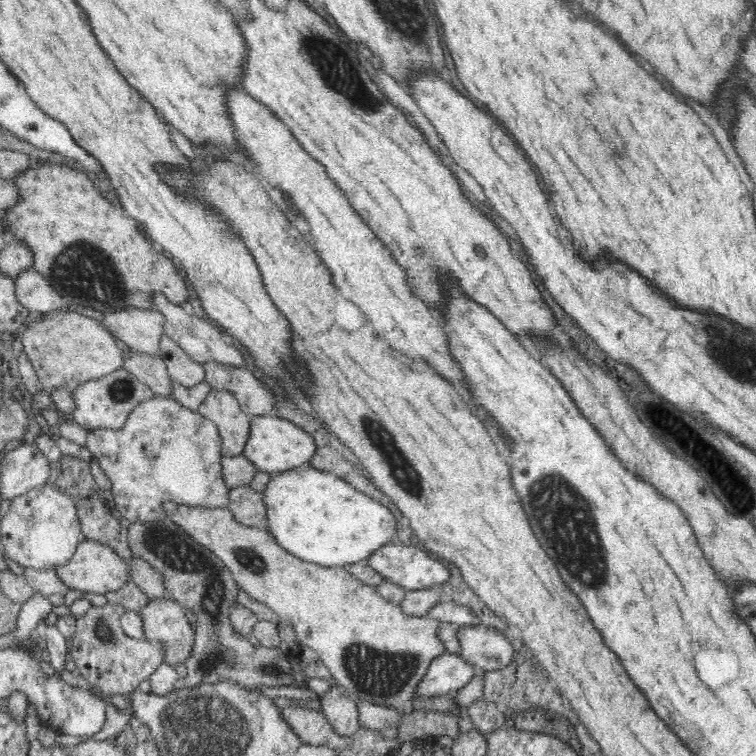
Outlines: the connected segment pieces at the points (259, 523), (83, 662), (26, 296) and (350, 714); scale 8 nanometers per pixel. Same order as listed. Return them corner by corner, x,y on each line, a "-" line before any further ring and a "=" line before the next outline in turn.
248,485
232,488
227,492
227,510
235,523
248,527
264,528
263,497
=
113,605
92,607
76,622
70,648
71,659
90,686
107,696
135,691
142,680
148,680
155,668
164,663
163,642
152,642
145,638
135,640
124,634
124,631
=
34,268
18,274
14,280
16,298
26,310
44,315
63,310
64,298
=
331,686
319,699
321,711
336,734
342,737
350,736
360,728
354,698
341,687

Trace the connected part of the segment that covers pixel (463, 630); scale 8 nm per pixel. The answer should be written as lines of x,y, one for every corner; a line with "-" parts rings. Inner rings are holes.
462,625
458,628
458,654
474,668
493,671
512,662
514,646
505,631
485,625

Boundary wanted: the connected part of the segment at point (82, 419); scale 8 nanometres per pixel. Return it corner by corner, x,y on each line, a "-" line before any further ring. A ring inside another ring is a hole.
122,368
96,380
80,383
71,393
75,404
74,410
66,416
88,431
97,428
119,429
135,406
142,401
150,400
153,396
155,395
147,384

